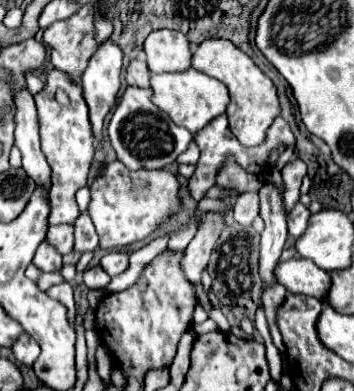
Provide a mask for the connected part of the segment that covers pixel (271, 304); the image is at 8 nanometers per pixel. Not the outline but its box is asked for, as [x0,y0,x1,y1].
[261,284,287,356]

